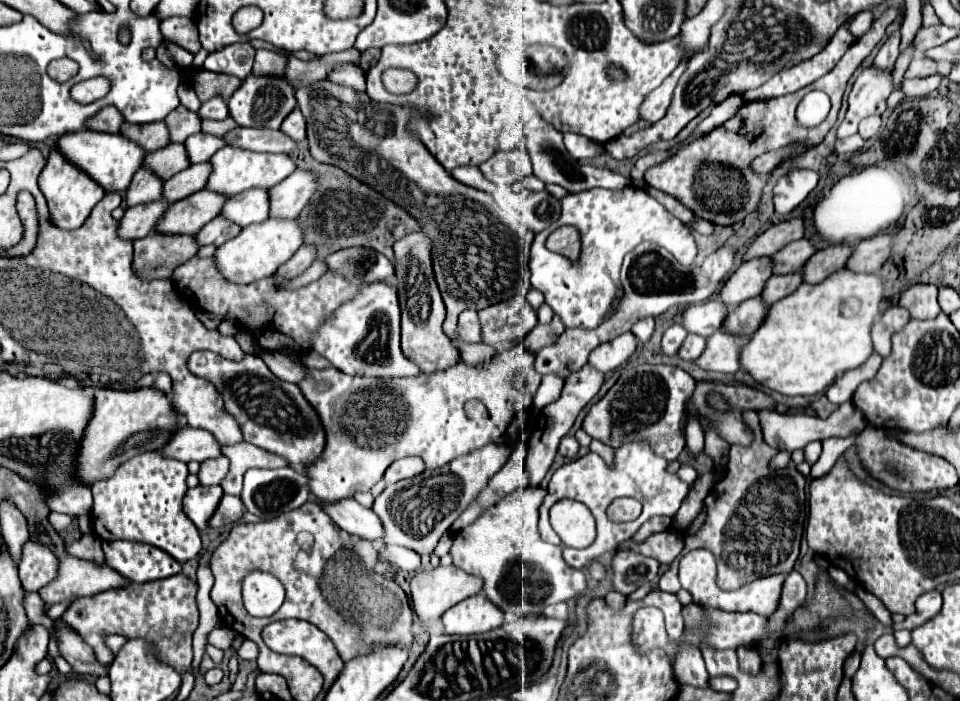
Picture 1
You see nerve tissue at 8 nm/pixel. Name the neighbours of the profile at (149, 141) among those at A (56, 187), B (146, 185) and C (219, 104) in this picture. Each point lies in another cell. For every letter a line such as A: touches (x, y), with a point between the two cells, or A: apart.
A: apart
B: apart
C: apart

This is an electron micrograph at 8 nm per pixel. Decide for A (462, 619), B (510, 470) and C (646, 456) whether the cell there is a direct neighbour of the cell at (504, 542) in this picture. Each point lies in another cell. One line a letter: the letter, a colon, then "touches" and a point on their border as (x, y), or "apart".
A: touches (493, 603)
B: touches (491, 505)
C: touches (553, 543)

